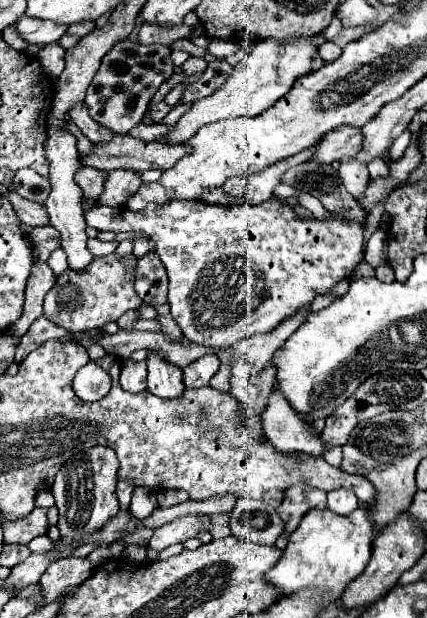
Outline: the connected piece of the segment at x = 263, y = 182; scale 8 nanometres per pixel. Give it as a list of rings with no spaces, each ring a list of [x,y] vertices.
[[[313,147],[285,159],[285,161],[279,161],[275,165],[271,165],[269,169],[265,169],[263,173],[257,173],[257,175],[251,175],[249,177],[249,187],[245,191],[245,197],[249,199],[249,203],[263,203],[265,199],[271,199],[273,197],[273,191],[277,185],[281,185],[281,175],[285,175],[285,171],[293,165],[299,165],[307,159],[307,155],[311,155]]]

